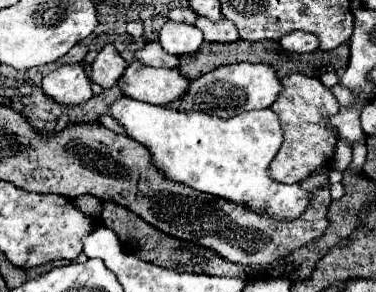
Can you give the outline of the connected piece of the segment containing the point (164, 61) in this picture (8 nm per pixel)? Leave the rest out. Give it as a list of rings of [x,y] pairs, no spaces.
[[[148,43],[144,49],[136,51],[136,57],[144,63],[144,65],[150,65],[150,67],[168,67],[168,69],[174,69],[178,67],[178,57],[176,55],[170,55],[166,53],[160,43]]]

